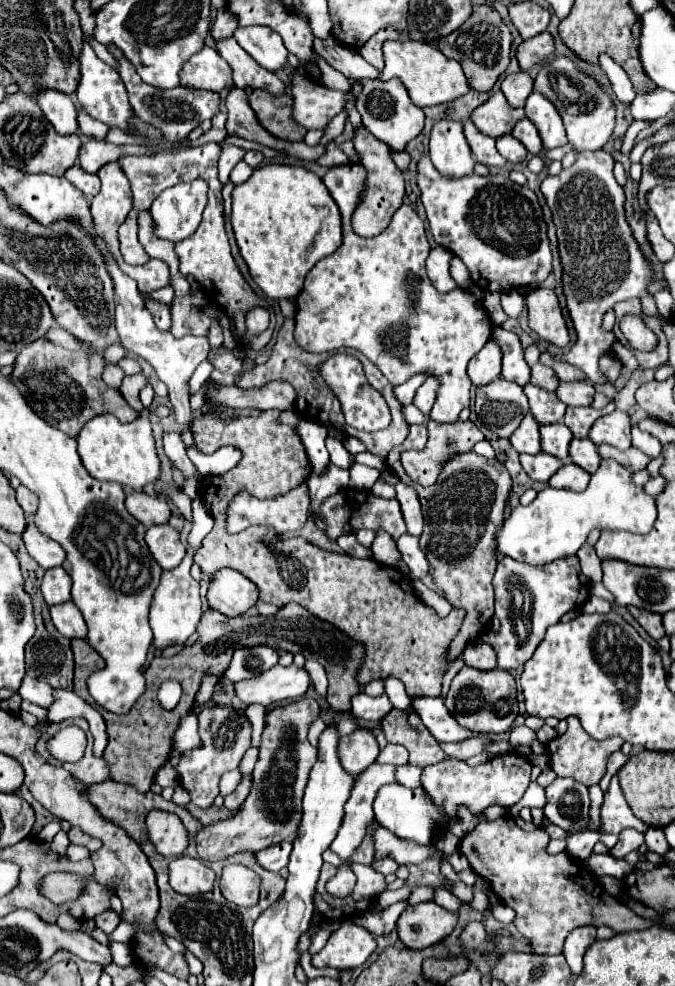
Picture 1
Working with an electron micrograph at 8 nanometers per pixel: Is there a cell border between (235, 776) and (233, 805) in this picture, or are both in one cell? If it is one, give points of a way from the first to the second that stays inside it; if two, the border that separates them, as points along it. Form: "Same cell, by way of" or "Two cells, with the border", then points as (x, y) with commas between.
Two cells, with the border (224, 797), (229, 796), (229, 794), (232, 794), (237, 789), (237, 786), (241, 783), (243, 776)

